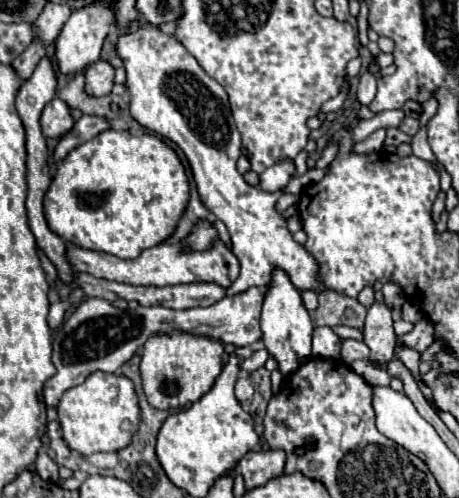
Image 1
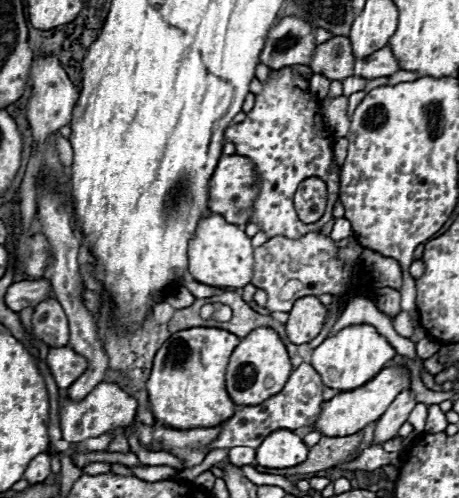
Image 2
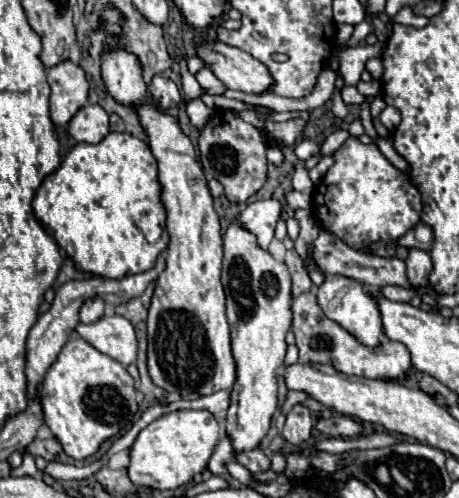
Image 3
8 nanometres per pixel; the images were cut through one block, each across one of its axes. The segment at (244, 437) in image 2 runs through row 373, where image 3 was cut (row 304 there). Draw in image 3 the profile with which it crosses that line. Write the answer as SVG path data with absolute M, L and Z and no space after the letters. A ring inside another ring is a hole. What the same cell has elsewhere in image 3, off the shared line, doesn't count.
M312 292L294 296L292 300L292 330L296 336L296 346L300 348L300 360L298 362L318 362L328 364L344 374L356 374L364 378L378 378L378 380L390 380L390 382L402 382L408 378L408 372L412 370L410 352L404 344L392 342L388 338L382 338L376 348L364 346L358 338L354 338L350 332L346 332L340 324L326 318L316 302L316 296Z

